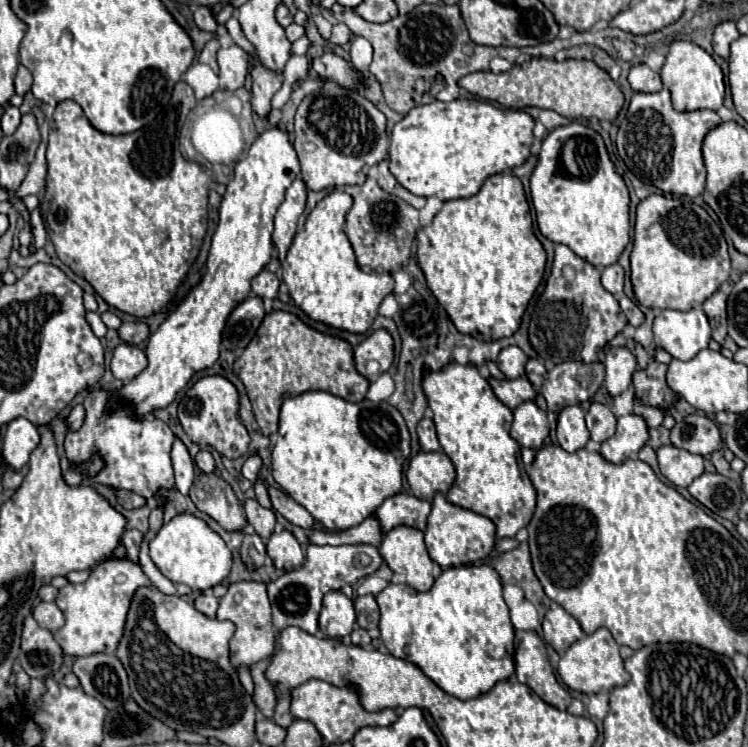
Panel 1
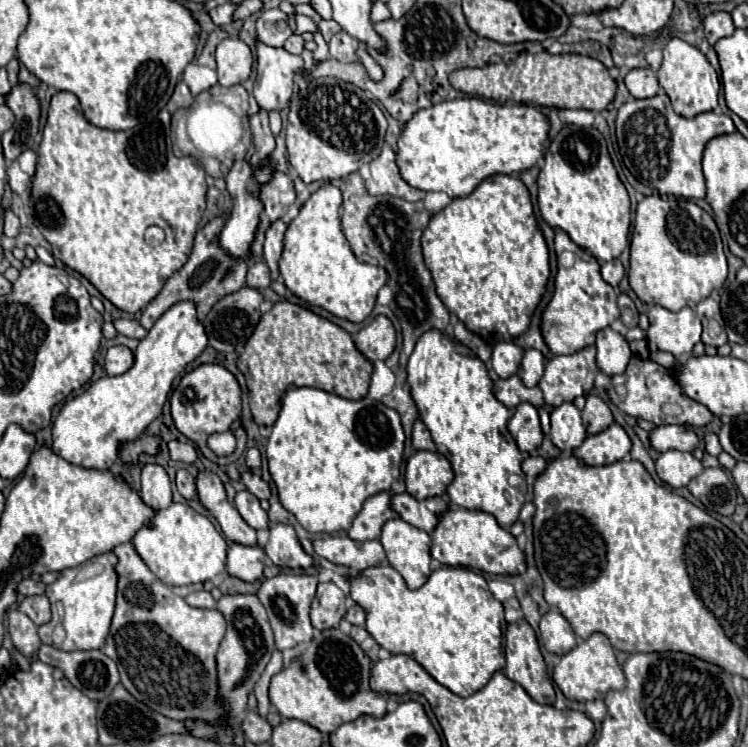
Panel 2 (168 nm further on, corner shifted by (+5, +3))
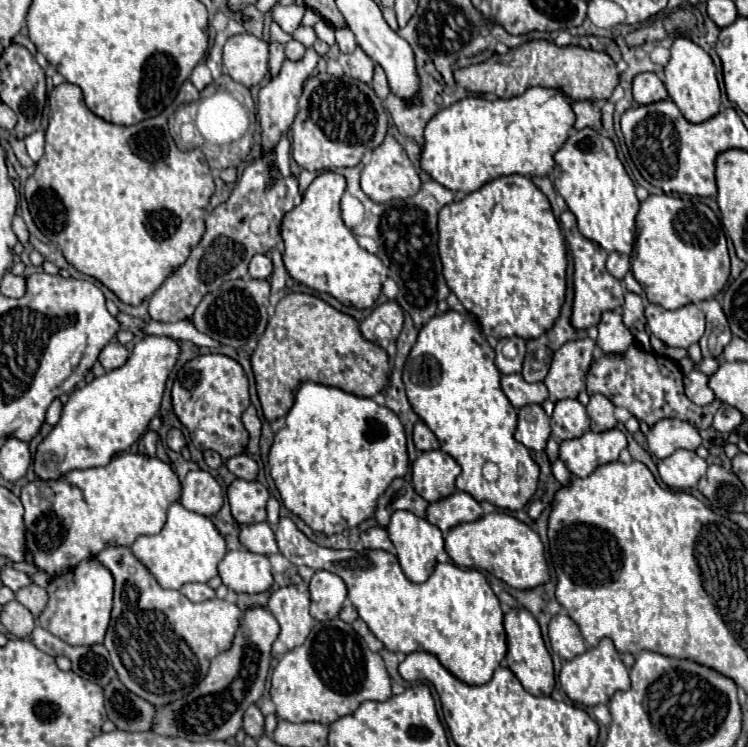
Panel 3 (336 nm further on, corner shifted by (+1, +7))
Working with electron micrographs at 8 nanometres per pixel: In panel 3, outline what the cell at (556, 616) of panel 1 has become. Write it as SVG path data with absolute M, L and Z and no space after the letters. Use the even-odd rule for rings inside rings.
M562 611L556 617L552 617L550 621L550 645L552 651L560 655L560 659L568 661L572 657L578 657L580 653L586 651L586 643L584 637L578 629L578 625Z

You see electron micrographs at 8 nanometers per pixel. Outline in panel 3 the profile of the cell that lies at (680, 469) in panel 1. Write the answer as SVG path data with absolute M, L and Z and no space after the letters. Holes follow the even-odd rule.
M678 449L676 453L658 463L658 473L664 485L678 491L694 487L700 481L700 477L704 477L706 469L708 463L702 457L698 457L696 451L688 449Z

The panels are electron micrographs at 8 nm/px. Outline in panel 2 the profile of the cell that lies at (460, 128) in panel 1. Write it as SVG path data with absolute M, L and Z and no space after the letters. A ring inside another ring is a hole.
M476 97L442 101L428 109L418 109L404 125L398 137L396 165L402 179L420 191L444 191L450 197L466 197L490 175L520 173L536 165L542 155L542 145L548 139L548 129L548 119L538 113L534 105L498 105Z

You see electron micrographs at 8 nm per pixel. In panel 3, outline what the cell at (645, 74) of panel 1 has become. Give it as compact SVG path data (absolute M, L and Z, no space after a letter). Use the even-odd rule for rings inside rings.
M640 73L634 79L634 101L638 105L650 105L668 99L666 87L656 73Z

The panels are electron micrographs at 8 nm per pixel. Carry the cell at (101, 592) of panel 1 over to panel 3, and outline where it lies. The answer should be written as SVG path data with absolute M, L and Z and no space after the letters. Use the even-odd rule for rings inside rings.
M84 559L80 565L54 577L48 585L48 605L40 613L38 623L68 645L96 645L102 643L110 623L112 609L112 573L94 559Z

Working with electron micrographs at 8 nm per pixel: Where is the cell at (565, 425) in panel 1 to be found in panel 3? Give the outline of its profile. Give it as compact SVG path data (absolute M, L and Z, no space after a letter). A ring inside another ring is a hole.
M562 399L554 407L550 425L552 425L552 435L564 441L580 437L590 427L590 419L586 415L584 405L578 399Z

